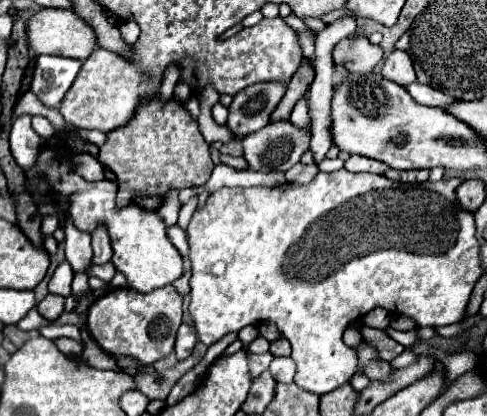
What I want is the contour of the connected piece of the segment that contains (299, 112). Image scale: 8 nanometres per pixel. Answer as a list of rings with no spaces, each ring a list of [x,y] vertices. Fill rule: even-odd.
[[[304,95],[294,106],[290,115],[290,121],[298,128],[310,128],[311,120],[307,104],[307,95]]]

